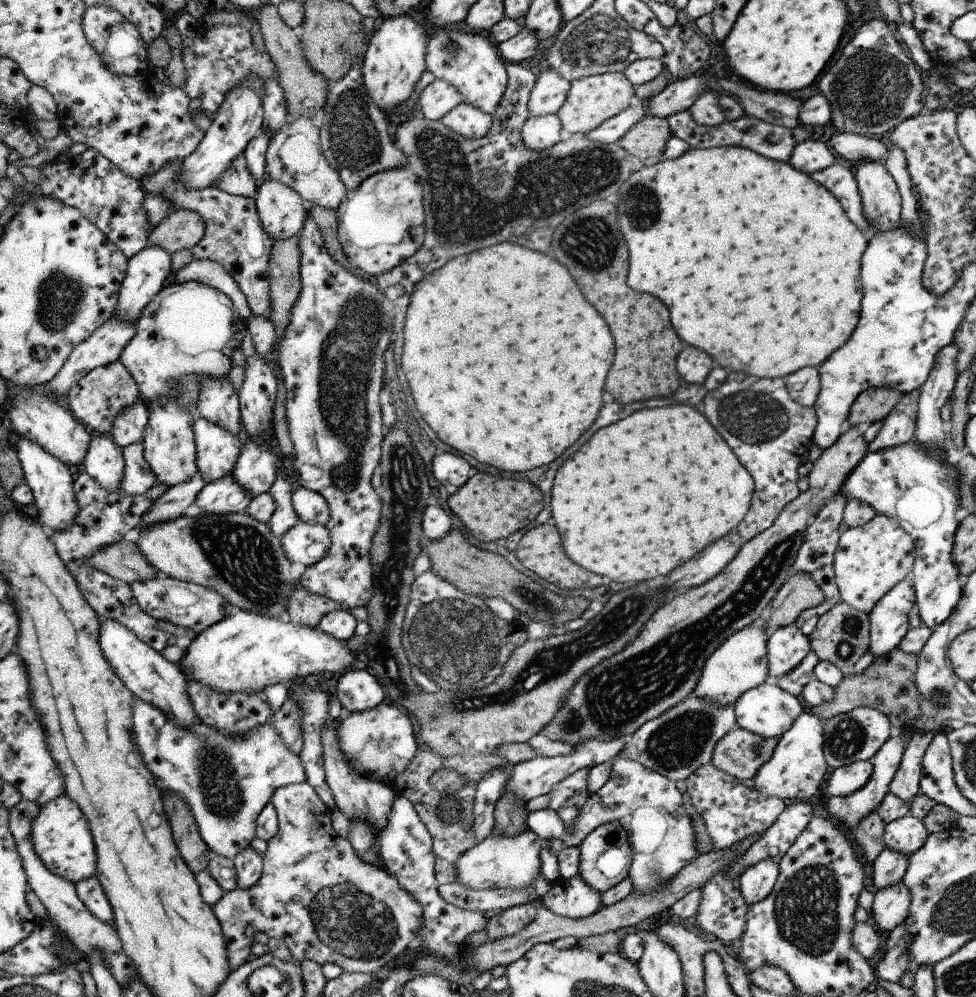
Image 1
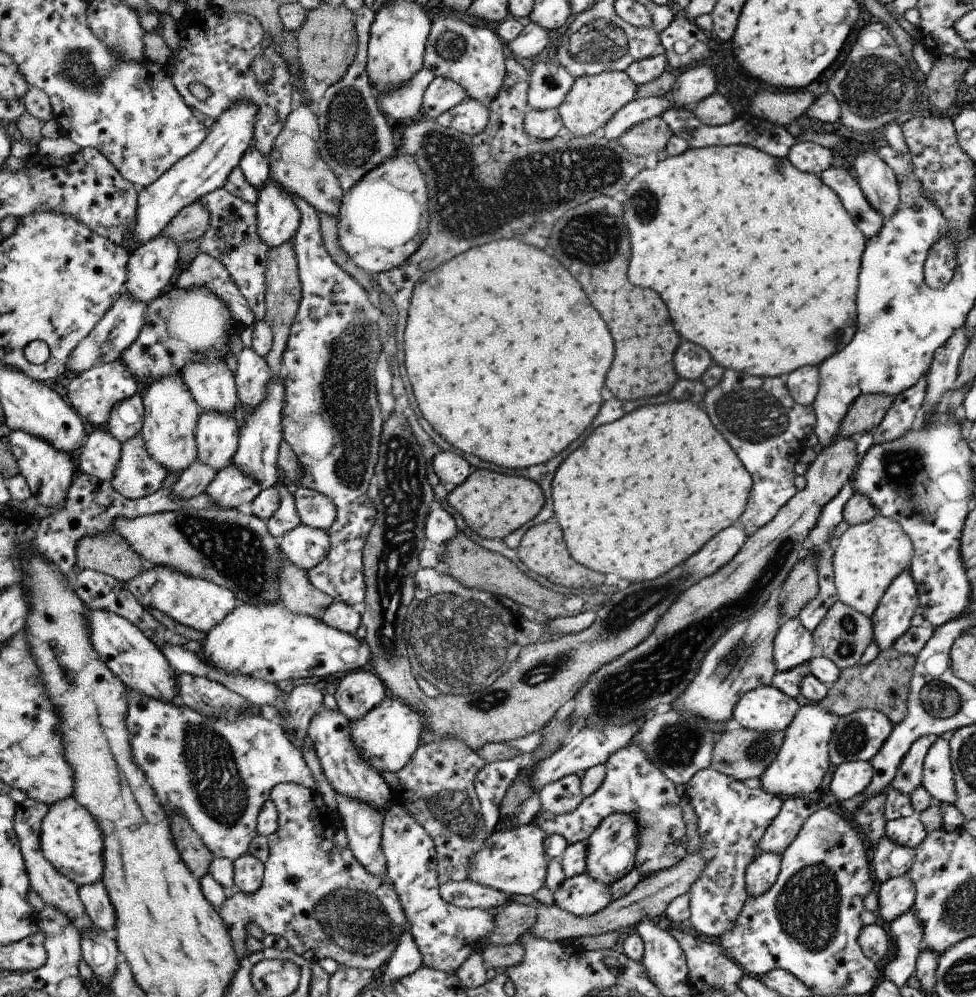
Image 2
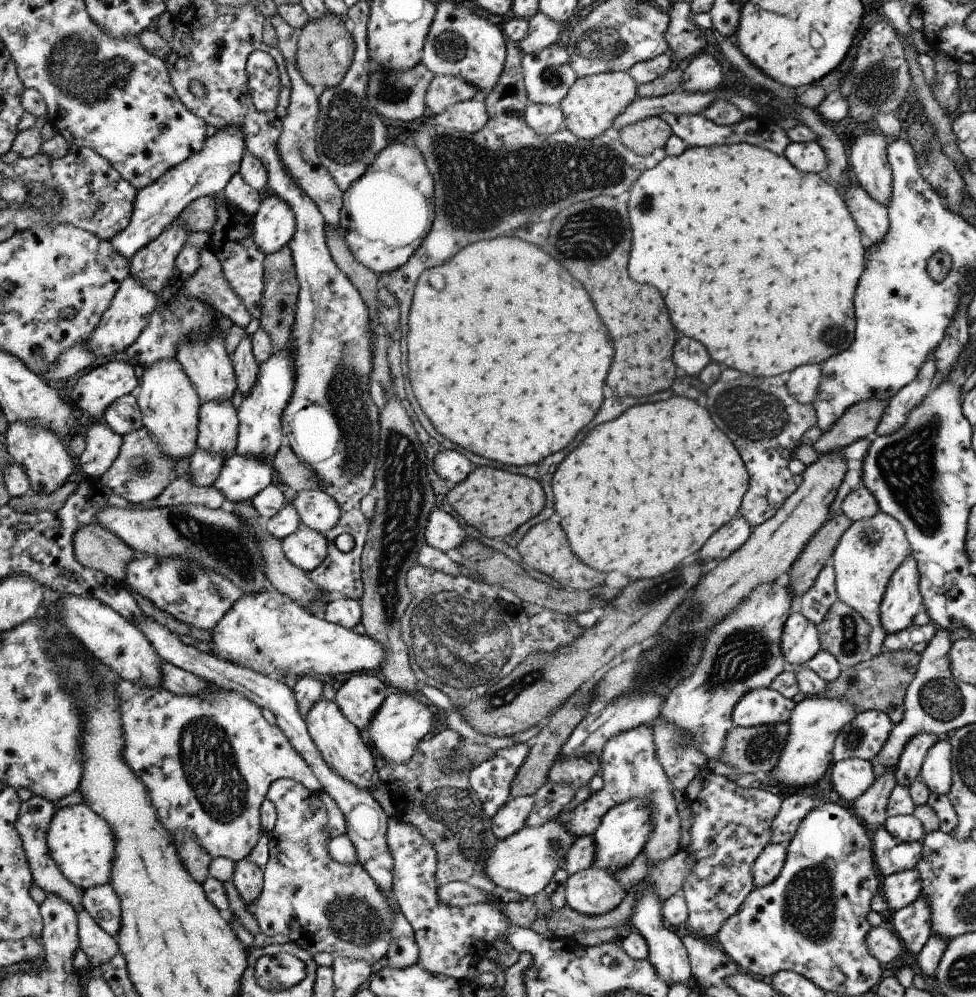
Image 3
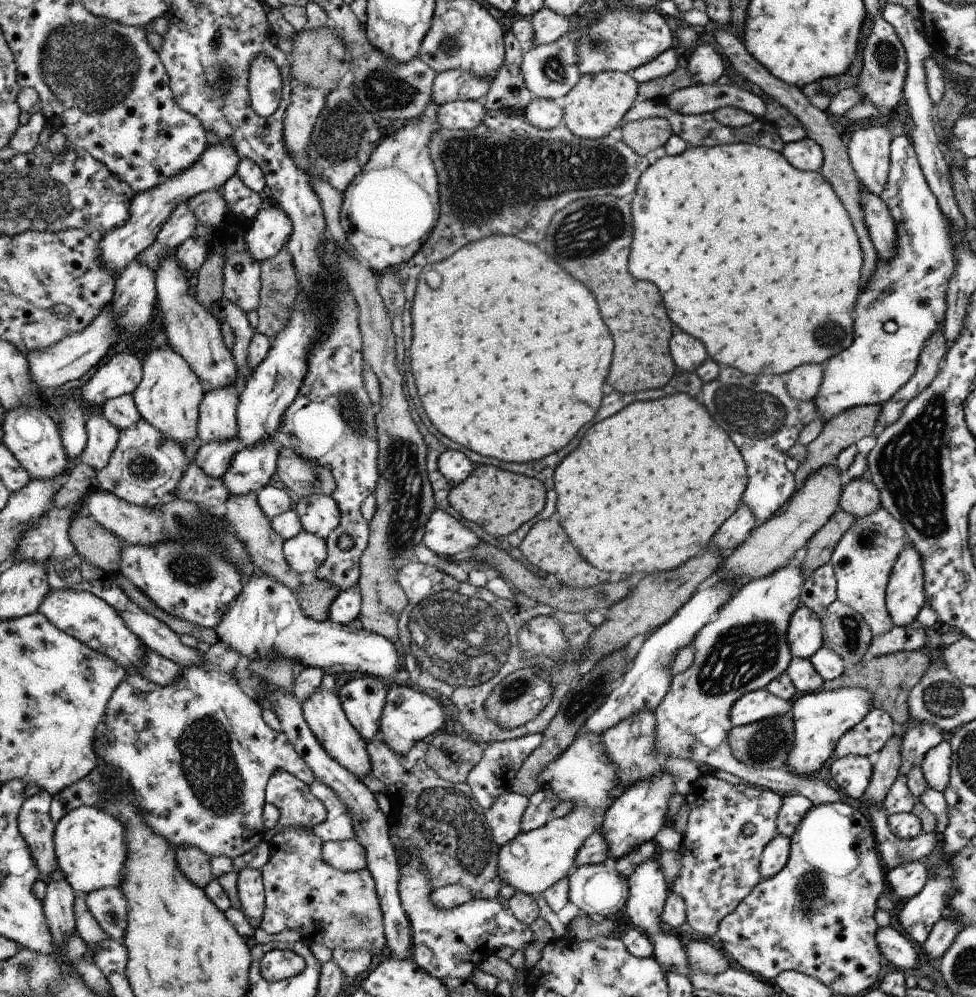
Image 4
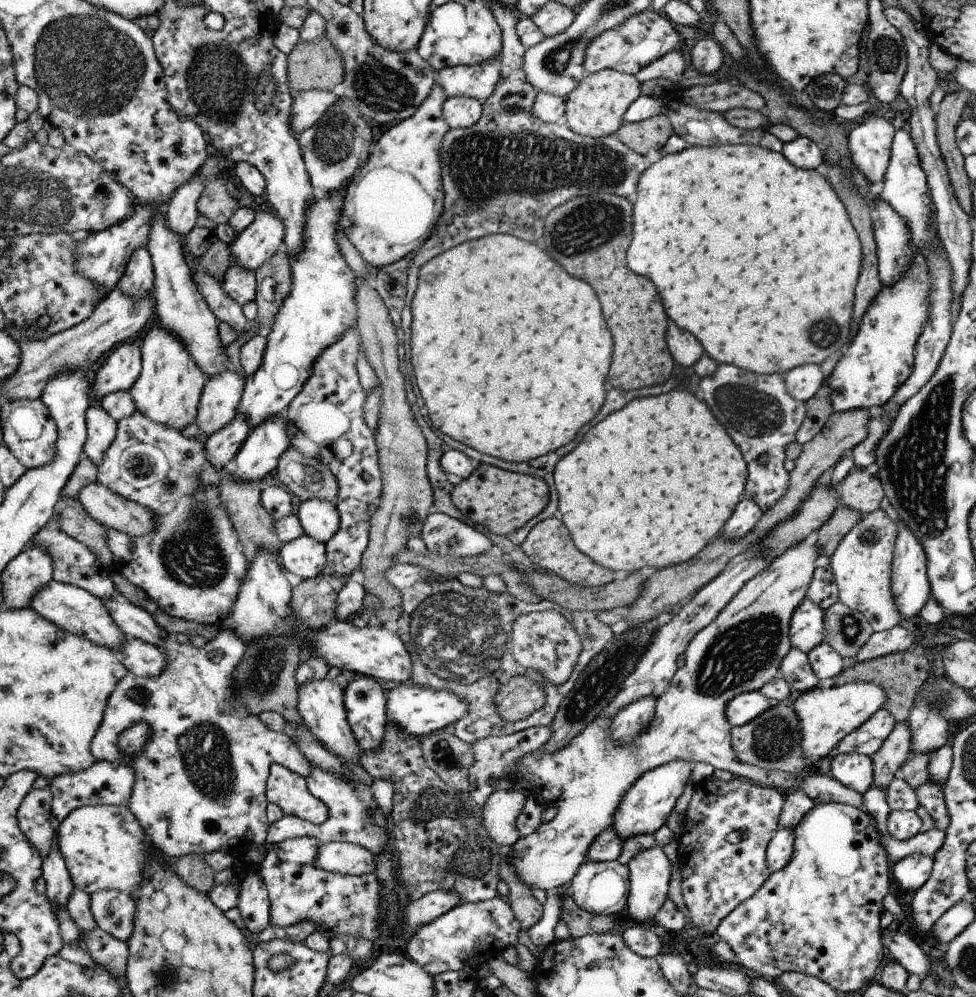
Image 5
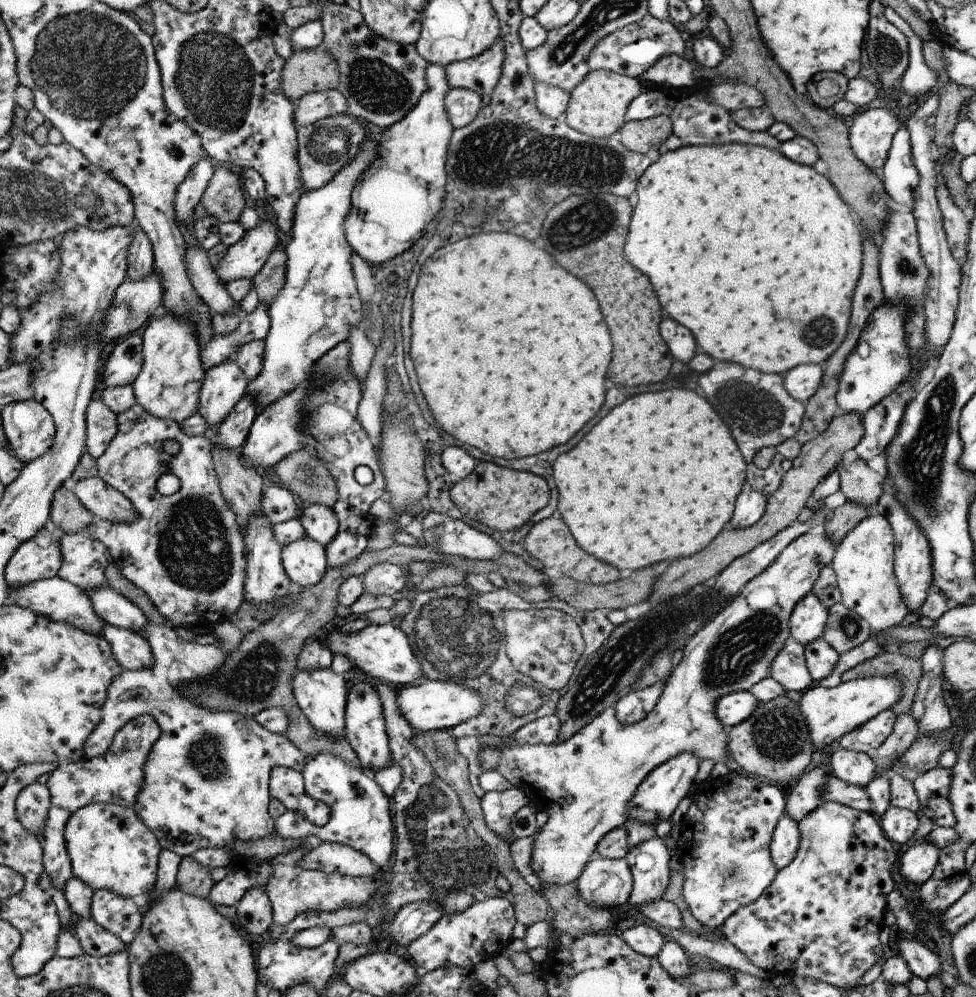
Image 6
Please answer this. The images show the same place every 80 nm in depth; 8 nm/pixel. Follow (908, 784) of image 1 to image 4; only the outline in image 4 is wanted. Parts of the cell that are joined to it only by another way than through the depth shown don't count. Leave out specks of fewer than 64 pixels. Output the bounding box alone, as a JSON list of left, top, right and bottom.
[900,723,943,777]

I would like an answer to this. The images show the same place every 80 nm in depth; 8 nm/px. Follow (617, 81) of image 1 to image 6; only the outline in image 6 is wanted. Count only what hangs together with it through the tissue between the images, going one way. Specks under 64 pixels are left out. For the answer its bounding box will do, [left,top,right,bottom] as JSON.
[565,70,644,139]

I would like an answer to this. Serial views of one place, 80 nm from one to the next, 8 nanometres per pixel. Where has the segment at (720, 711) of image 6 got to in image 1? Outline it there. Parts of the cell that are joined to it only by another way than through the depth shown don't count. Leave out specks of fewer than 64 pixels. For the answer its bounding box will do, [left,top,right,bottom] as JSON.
[735,681,806,739]

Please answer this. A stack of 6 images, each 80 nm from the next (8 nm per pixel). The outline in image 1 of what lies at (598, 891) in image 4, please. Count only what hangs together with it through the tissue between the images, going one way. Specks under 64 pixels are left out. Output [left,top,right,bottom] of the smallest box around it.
[539,876,601,920]

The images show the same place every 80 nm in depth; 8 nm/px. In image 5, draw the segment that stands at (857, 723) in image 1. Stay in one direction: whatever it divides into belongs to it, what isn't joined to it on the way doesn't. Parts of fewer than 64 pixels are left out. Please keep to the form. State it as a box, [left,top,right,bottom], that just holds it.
[837,709,894,758]

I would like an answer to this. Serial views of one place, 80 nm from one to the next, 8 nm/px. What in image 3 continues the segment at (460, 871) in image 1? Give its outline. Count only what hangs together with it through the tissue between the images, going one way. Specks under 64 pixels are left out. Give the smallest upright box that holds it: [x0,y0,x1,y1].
[485,820,577,896]

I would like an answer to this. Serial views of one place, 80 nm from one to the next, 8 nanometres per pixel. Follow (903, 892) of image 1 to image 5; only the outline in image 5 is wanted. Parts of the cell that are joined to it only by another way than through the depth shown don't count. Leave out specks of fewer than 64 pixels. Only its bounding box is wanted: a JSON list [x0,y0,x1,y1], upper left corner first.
[893,854,934,892]

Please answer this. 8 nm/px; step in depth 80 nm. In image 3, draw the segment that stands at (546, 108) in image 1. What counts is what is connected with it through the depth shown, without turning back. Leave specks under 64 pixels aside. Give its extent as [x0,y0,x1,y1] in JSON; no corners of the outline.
[521,45,577,105]

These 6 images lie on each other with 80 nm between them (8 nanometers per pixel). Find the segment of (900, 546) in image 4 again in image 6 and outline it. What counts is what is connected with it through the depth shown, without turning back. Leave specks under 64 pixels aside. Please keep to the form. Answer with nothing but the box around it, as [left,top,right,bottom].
[830,513,909,634]

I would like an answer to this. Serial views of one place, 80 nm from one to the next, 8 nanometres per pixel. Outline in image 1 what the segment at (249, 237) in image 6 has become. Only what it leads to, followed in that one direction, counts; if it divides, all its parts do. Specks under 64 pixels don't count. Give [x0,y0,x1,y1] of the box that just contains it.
[255,178,309,240]

